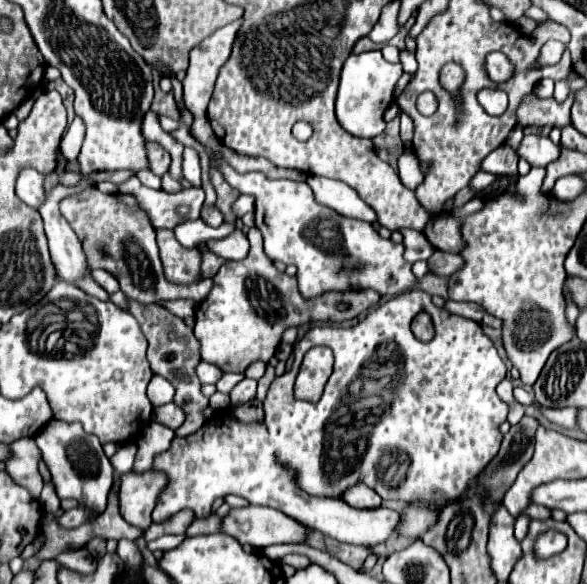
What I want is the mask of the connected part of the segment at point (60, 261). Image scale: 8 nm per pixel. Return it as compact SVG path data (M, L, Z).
M87 179L83 180L81 184L75 187L67 187L61 184L59 184L59 186L53 186L51 190L45 192L45 202L37 208L39 214L41 214L41 218L43 218L43 222L45 222L45 234L47 234L47 240L49 240L49 252L51 252L51 258L53 258L53 262L55 262L55 266L57 266L59 276L61 276L65 282L75 282L75 280L79 280L81 276L89 274L91 270L89 270L89 266L85 264L85 254L83 254L81 242L77 240L77 236L75 236L75 232L71 230L69 222L67 222L67 220L63 218L63 214L59 212L59 202L61 202L63 198L78 194L91 186L91 181Z

